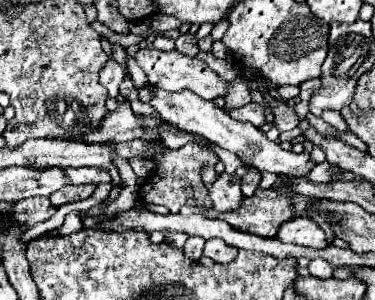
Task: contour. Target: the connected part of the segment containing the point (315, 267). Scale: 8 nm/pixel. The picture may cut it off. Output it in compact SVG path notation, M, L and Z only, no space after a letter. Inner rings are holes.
M313 259L313 261L309 263L309 273L311 273L313 277L327 279L327 277L331 277L333 267L331 267L331 265L329 265L325 259Z

